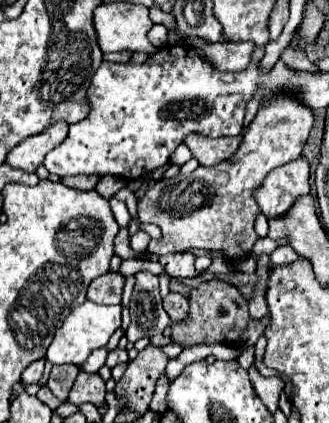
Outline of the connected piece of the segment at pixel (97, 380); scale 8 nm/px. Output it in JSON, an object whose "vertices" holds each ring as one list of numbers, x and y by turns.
{"vertices":[[80,371,76,381,74,381,74,387,70,391,68,401,92,403,96,407,102,407,104,395,106,395,106,387,104,387,102,377,98,373,84,373,84,371]]}

